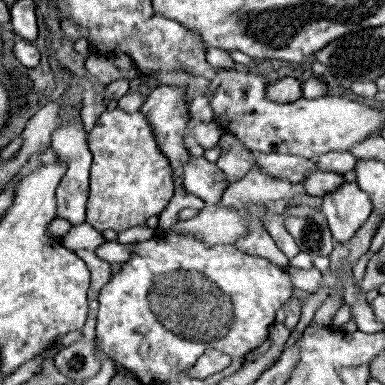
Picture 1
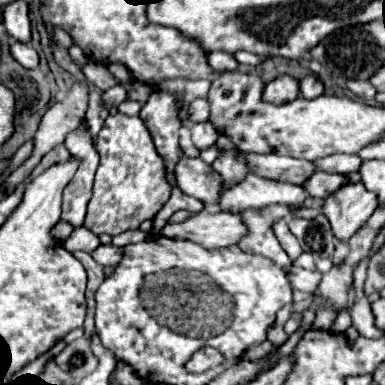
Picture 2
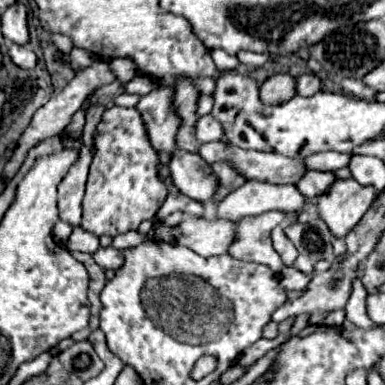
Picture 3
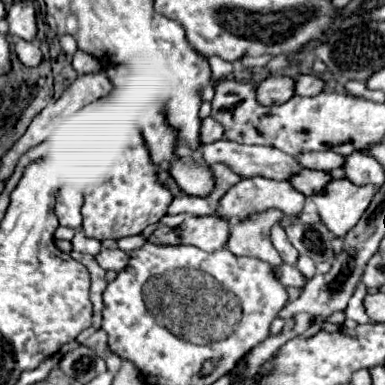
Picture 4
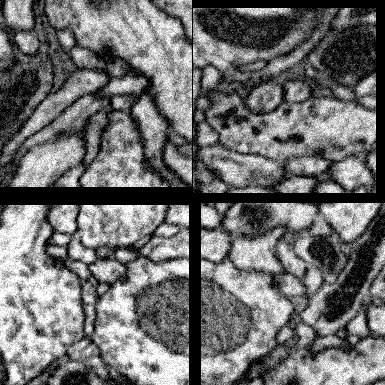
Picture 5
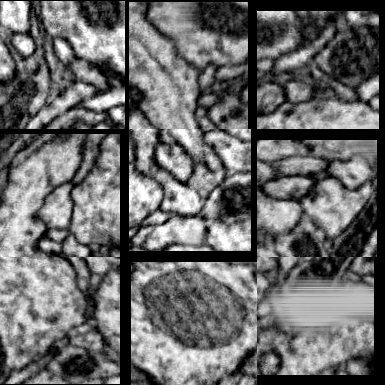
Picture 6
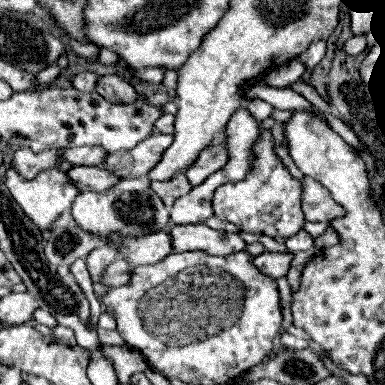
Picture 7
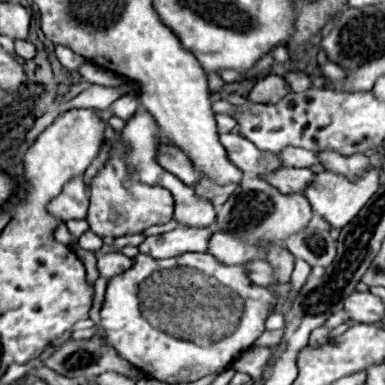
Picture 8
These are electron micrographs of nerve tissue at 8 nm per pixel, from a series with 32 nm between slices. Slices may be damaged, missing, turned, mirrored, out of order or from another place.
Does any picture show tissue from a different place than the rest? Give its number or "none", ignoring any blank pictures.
none

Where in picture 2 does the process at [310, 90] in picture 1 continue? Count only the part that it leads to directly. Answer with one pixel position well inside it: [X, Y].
[312, 87]

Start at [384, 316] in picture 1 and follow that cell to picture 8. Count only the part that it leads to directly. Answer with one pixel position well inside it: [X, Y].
[362, 307]

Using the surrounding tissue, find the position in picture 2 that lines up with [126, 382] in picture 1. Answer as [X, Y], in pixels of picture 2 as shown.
[123, 375]

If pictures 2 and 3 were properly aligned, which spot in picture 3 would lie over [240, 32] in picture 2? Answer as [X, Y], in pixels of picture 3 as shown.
[238, 30]

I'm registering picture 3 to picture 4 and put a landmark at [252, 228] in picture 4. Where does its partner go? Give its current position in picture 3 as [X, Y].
[251, 234]

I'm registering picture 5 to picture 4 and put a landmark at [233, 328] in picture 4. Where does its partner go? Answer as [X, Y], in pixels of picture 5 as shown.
[241, 337]

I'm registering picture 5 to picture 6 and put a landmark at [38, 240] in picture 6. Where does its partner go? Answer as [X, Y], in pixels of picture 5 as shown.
[44, 246]

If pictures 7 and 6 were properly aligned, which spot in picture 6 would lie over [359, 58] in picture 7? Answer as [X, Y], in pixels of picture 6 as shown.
[20, 57]

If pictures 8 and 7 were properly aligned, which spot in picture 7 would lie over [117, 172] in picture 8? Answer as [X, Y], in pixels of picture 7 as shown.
[269, 173]

